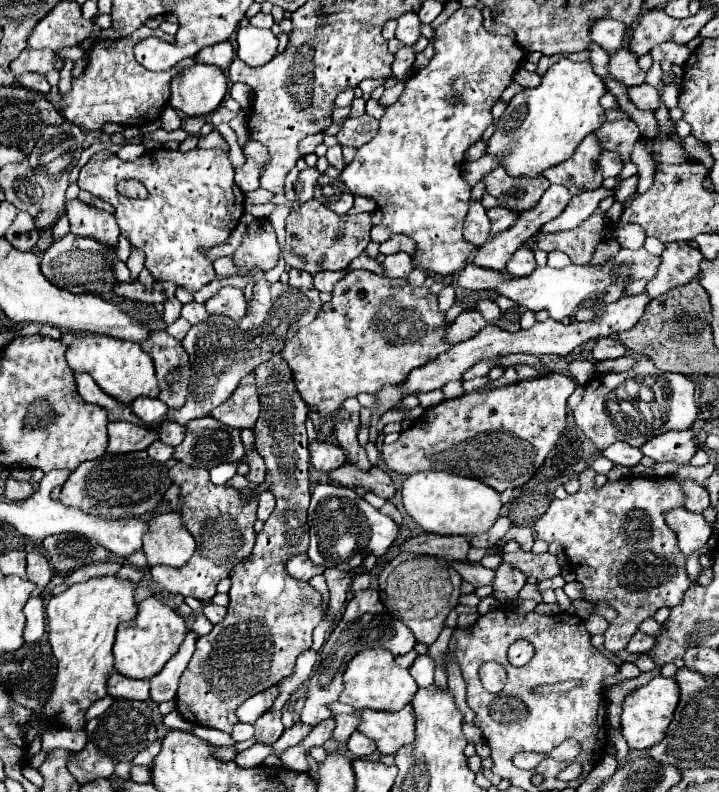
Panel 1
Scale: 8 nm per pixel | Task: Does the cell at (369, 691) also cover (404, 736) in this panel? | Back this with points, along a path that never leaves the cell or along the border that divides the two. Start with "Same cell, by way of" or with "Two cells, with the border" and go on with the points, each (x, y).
Two cells, with the border (338, 701), (350, 705), (355, 711), (362, 711), (365, 709), (398, 711), (404, 708), (404, 706), (411, 704)

